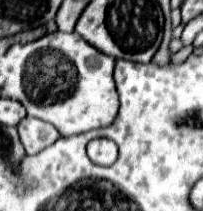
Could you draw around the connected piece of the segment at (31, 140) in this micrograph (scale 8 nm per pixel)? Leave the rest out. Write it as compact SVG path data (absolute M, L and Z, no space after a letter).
M26 116L22 118L22 122L18 122L18 136L26 154L38 154L46 146L54 144L60 134L48 122Z

